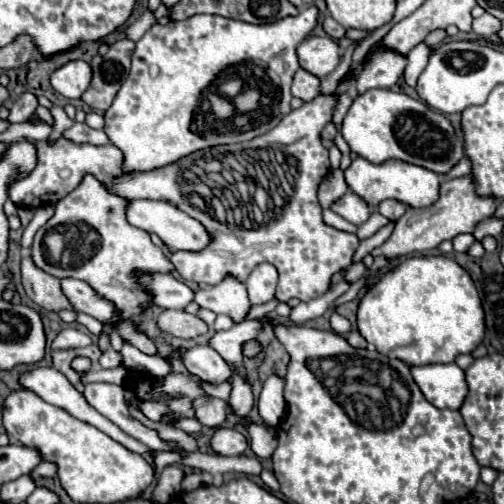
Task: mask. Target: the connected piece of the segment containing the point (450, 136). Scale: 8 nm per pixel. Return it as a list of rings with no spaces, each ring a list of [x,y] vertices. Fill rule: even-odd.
[[[374,88],[358,94],[342,120],[340,132],[350,150],[370,162],[386,162],[388,158],[396,158],[428,168],[436,174],[446,174],[464,156],[464,144],[454,134],[454,128],[446,116],[430,110],[430,106],[420,100],[392,90]]]

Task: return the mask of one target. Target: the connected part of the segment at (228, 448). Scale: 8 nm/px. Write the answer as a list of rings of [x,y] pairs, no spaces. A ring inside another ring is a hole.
[[[218,428],[212,436],[214,452],[222,456],[240,456],[248,450],[248,438],[232,428]]]

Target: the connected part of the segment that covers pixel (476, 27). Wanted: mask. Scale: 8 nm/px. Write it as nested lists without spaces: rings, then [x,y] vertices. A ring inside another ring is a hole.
[[[488,12],[480,18],[474,18],[474,22],[472,22],[472,32],[476,32],[482,38],[488,38],[488,36],[496,34],[498,30],[500,30],[500,20]]]

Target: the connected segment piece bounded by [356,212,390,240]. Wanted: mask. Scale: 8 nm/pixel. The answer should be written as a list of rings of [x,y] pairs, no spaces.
[[[374,212],[370,218],[368,218],[368,222],[364,222],[362,226],[358,226],[358,232],[356,232],[356,236],[360,238],[360,240],[366,240],[366,238],[370,238],[372,234],[376,234],[382,226],[386,226],[390,220],[386,218],[386,216],[382,216],[382,214],[378,214],[378,212]]]

